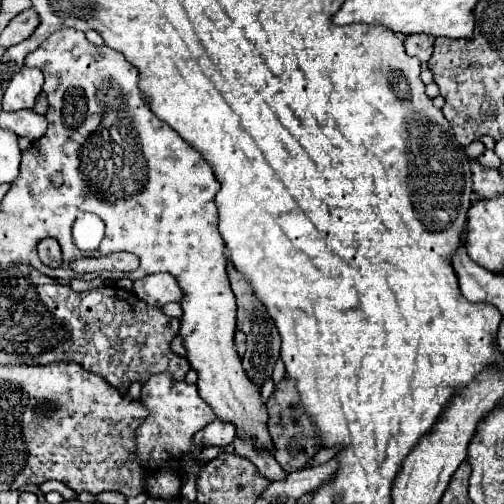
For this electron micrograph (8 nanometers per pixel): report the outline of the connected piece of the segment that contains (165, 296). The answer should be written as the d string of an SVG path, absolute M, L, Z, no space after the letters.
M156 273L134 281L134 293L152 307L164 307L172 301L180 303L184 297L184 291L180 291L176 279L168 273Z

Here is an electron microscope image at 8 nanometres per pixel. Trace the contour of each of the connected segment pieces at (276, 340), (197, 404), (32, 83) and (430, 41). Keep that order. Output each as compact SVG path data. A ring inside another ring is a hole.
M228 261L228 277L230 277L230 287L236 295L236 303L238 303L238 329L244 331L248 335L248 347L246 347L246 353L242 357L242 365L244 365L244 371L248 373L248 377L258 385L262 387L264 381L272 375L272 369L274 369L274 363L278 359L278 353L280 353L280 335L276 331L276 325L272 323L270 315L264 311L264 305L254 297L254 291L252 291L252 285L244 279L244 275L240 275L236 271L236 267L232 267L232 263Z
M168 373L152 375L142 387L140 401L150 411L150 415L142 421L142 425L136 431L138 457L140 457L142 467L152 469L152 471L154 469L162 469L162 471L180 469L182 495L184 499L194 501L196 499L196 473L202 467L196 461L196 457L200 455L202 449L192 443L192 435L216 419L212 407L208 407L208 403L200 399L196 385L190 385L186 381L176 381L168 377Z
M24 67L12 77L2 99L2 109L4 111L32 109L38 95L42 93L42 83L44 83L44 75L40 69Z
M414 33L414 35L404 37L404 47L408 55L418 57L422 63L426 63L434 51L434 37L424 35L424 33Z

